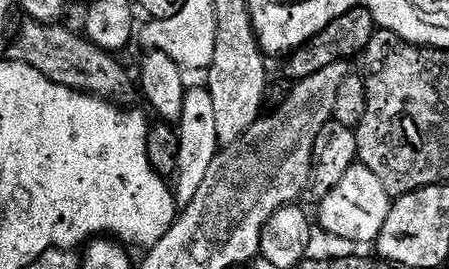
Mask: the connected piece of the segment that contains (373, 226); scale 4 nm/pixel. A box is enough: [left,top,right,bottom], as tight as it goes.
[317,163,391,245]

